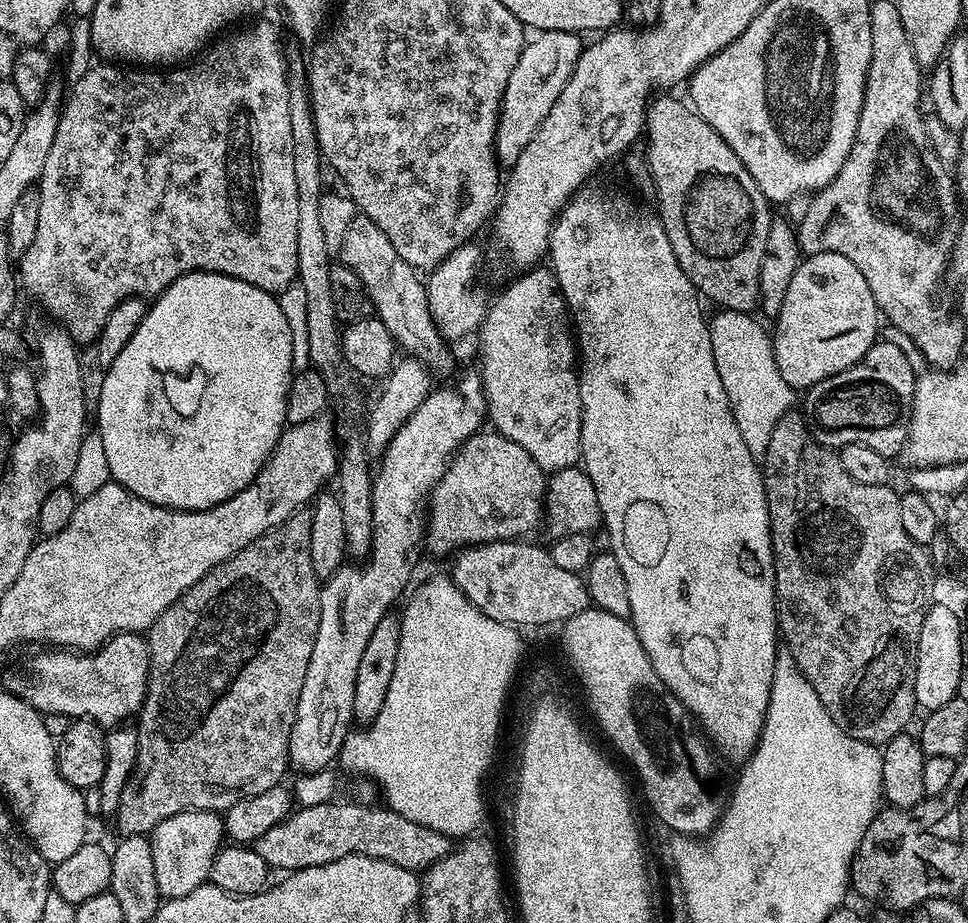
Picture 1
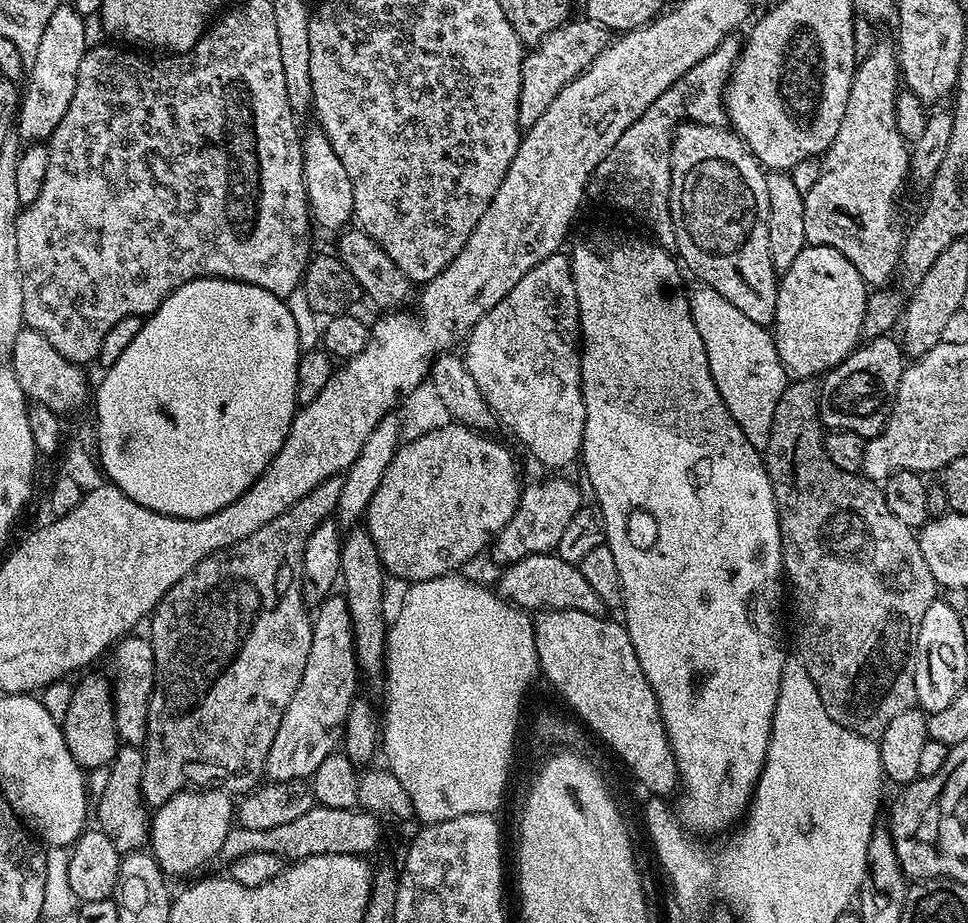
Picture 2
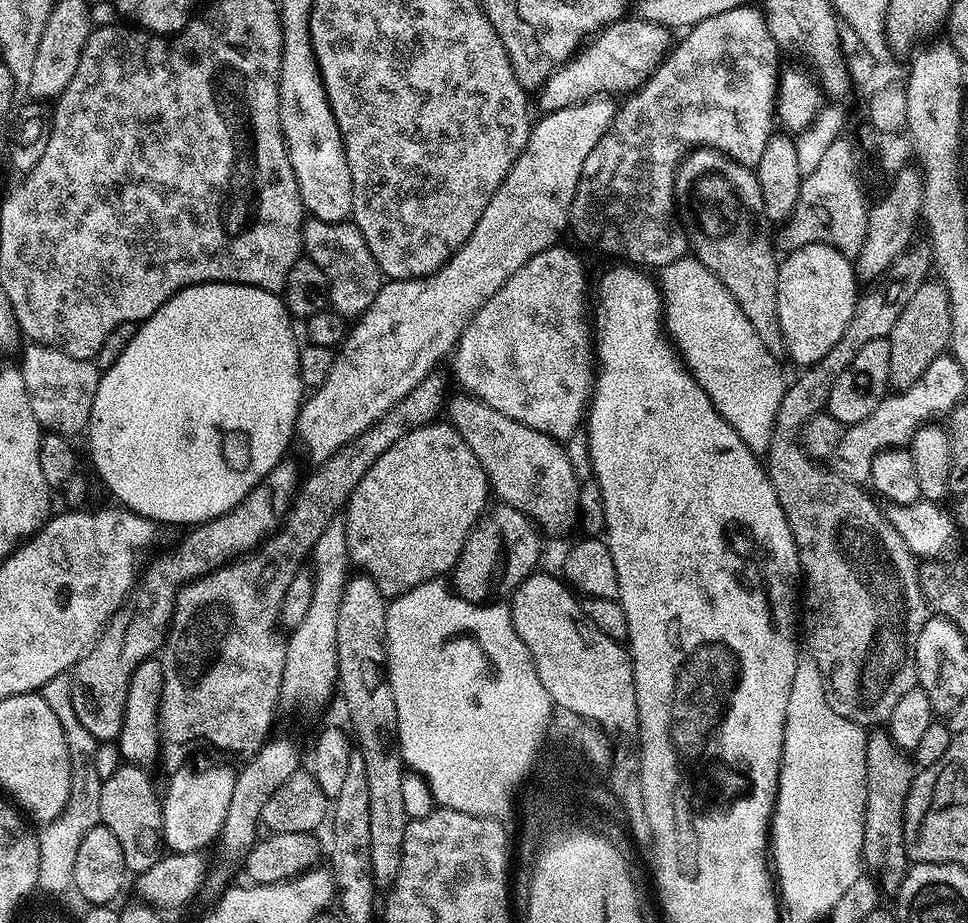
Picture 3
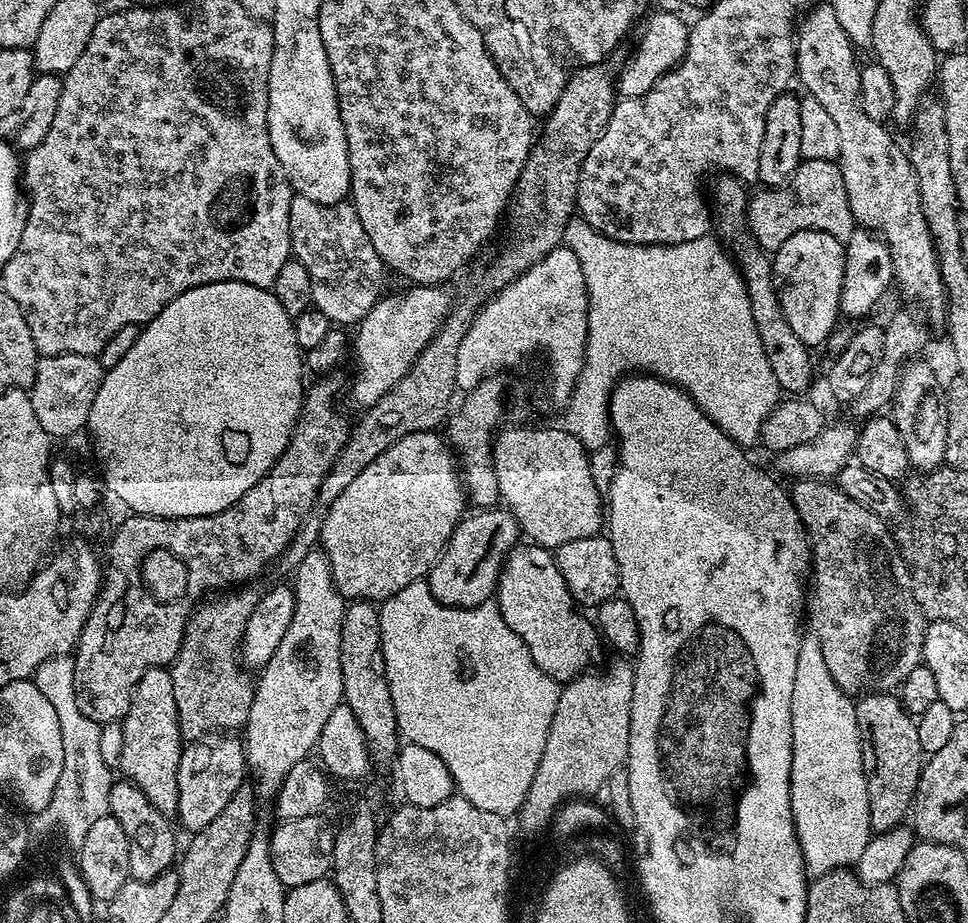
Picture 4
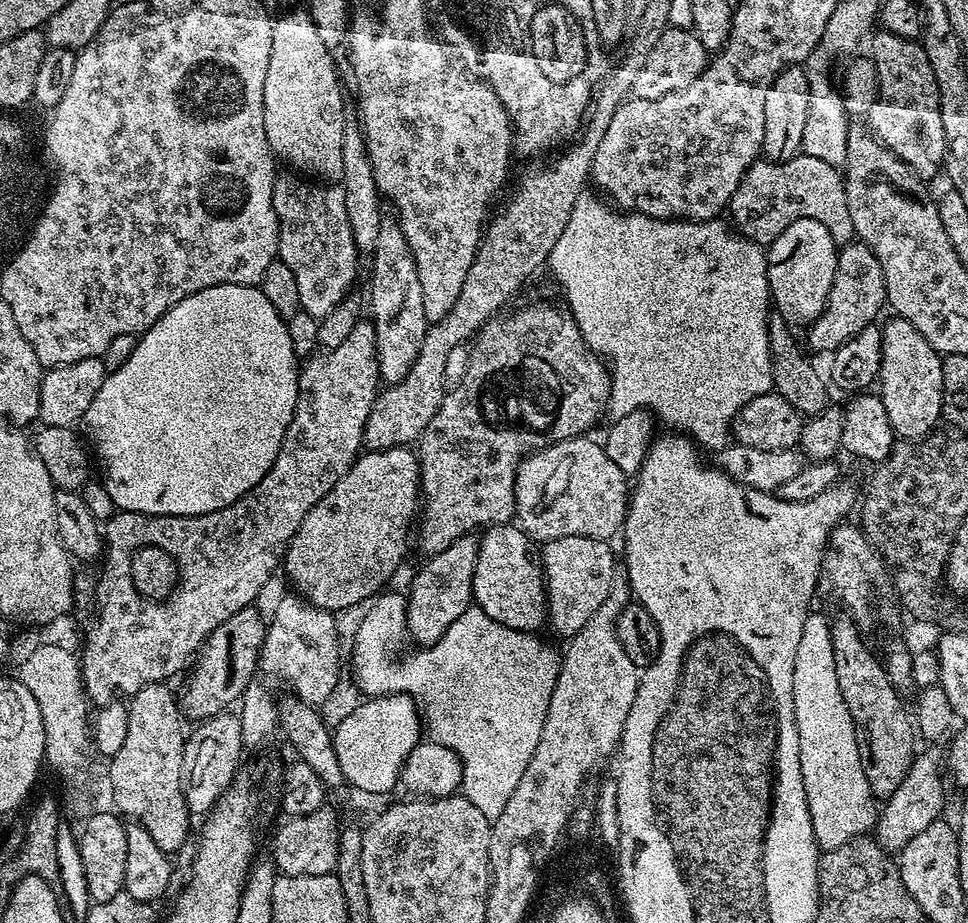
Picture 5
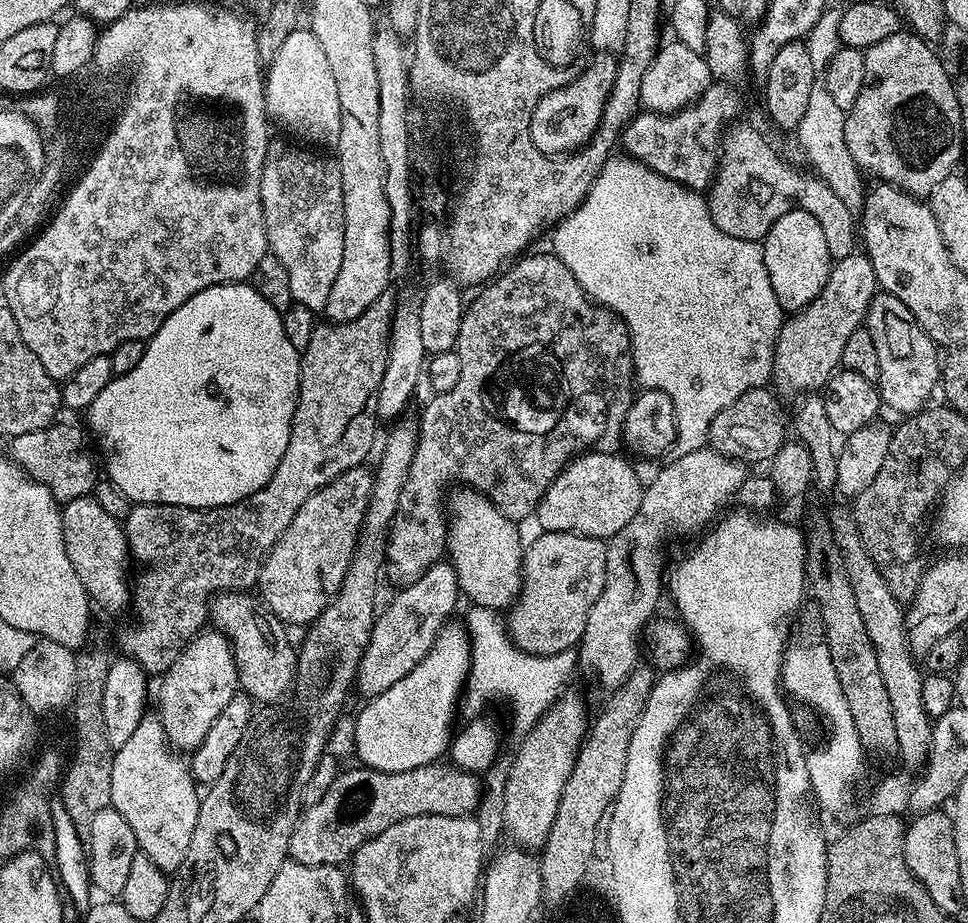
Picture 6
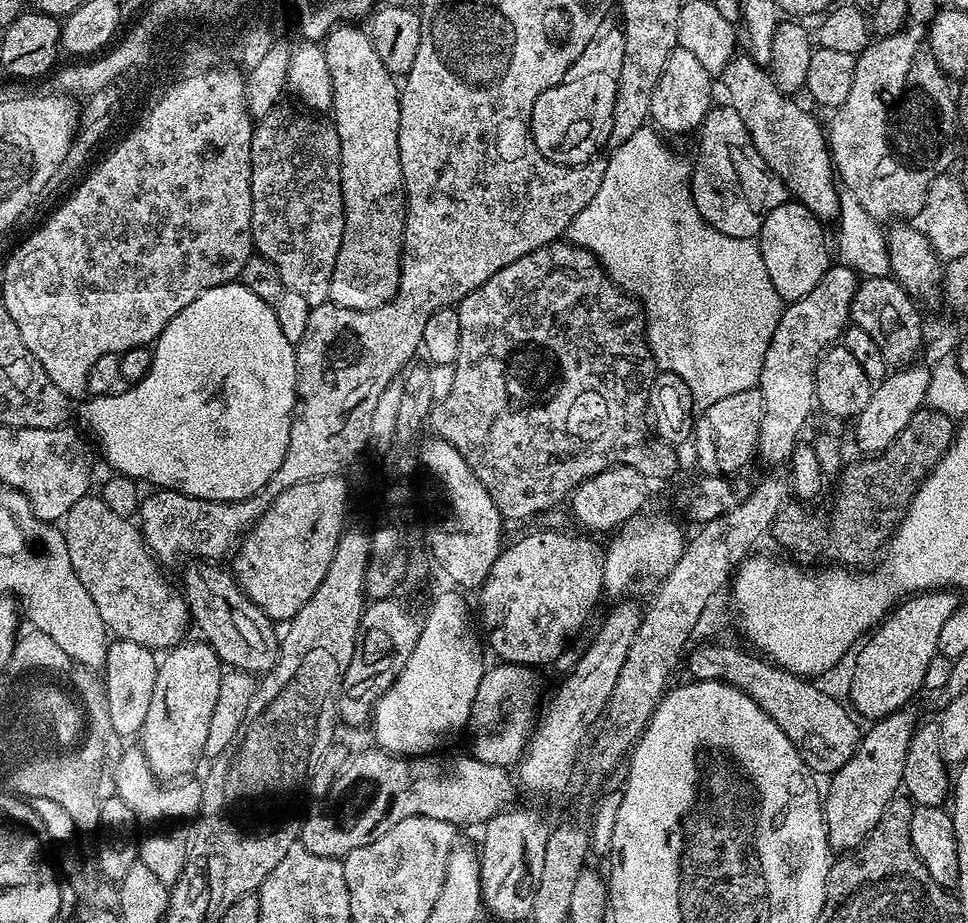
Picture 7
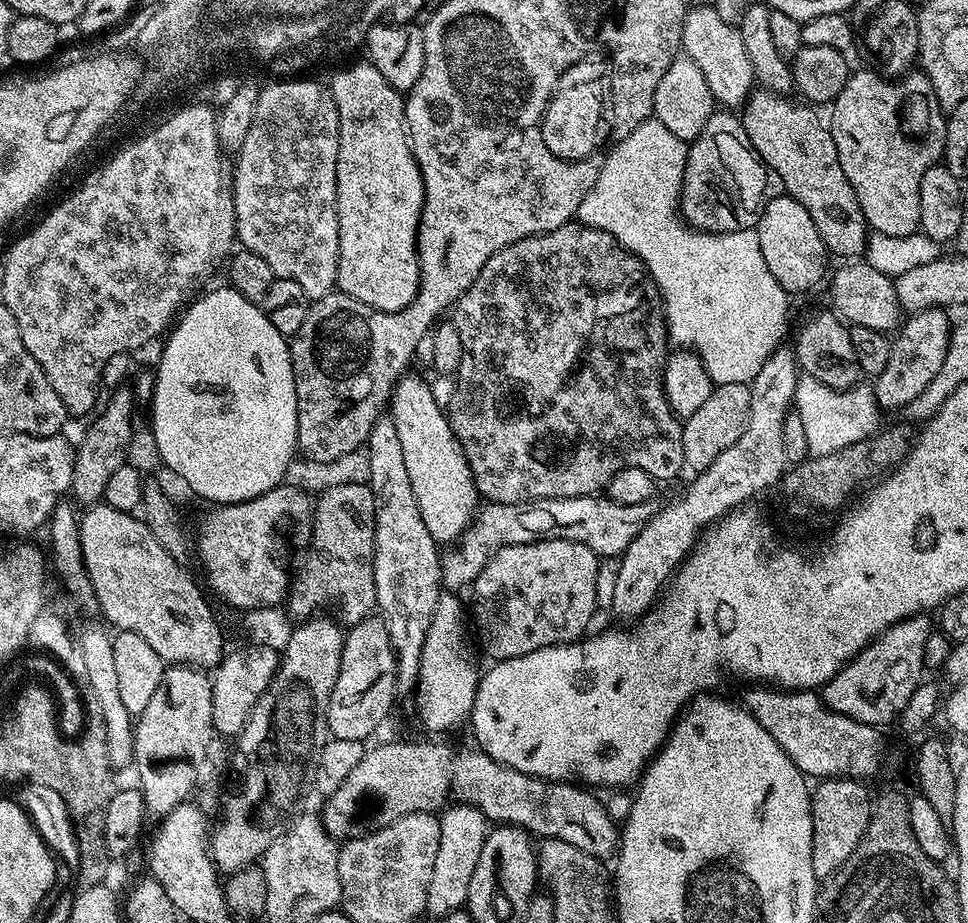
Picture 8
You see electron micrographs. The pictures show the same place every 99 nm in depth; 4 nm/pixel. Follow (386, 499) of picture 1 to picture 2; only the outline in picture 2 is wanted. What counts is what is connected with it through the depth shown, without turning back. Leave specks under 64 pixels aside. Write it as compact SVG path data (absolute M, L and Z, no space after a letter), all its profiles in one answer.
M333 594L315 609L306 670L302 682L298 682L298 690L294 690L294 698L290 698L290 706L286 706L286 714L282 714L282 726L278 726L278 734L274 734L270 754L266 756L263 775L269 781L307 781L327 756L341 747L346 714L358 696L356 680L358 669L350 610L343 595Z

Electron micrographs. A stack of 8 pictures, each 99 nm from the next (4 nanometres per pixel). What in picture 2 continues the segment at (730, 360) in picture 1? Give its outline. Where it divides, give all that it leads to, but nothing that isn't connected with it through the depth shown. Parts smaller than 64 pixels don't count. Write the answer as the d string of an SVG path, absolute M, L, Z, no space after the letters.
M696 286L696 289L691 289L688 305L694 326L698 326L698 334L702 334L710 374L714 378L714 386L718 386L718 394L722 394L722 402L726 402L726 410L730 410L742 434L746 434L750 446L764 449L770 442L774 406L790 382L778 358L773 333L763 324L750 322L738 306L730 306L730 302L726 302L726 298L713 288Z

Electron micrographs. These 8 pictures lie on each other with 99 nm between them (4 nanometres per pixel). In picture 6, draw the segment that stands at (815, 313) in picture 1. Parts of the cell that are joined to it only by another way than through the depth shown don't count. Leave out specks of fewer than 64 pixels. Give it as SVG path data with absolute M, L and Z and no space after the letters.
M790 210L770 226L765 234L762 247L766 274L770 274L770 286L774 286L774 294L778 298L785 313L799 312L811 300L818 298L822 286L826 286L826 278L834 263L826 234L822 234L822 226L814 214L806 210Z

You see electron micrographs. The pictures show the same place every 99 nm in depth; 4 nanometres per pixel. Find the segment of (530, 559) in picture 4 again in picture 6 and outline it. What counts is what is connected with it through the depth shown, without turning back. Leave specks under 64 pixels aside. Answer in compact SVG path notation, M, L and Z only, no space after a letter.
M469 488L459 490L459 494L449 495L446 500L449 516L446 556L456 571L463 599L472 600L468 602L478 608L502 610L511 607L519 595L519 584L523 580L521 566L524 564L525 545L522 540L520 544L520 532L516 529L519 528L517 521L503 516L488 497Z

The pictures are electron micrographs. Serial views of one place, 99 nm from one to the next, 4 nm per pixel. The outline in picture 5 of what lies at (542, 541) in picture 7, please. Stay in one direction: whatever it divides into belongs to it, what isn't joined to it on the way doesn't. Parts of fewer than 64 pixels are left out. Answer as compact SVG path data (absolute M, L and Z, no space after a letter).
M571 536L570 538L554 538L543 545L542 567L544 569L544 590L548 601L546 613L546 624L553 628L558 635L563 638L571 638L590 622L594 610L606 602L606 594L610 594L613 576L618 572L618 560L612 557L613 545L606 540L595 540L594 538L582 538L581 536Z

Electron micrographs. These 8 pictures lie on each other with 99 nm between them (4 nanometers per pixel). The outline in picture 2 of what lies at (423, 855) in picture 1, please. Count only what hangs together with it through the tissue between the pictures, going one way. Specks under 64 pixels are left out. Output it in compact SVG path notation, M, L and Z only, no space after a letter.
M313 806L306 810L306 814L302 814L302 818L286 822L286 826L274 826L270 830L250 830L243 826L234 826L226 834L226 842L222 846L219 859L231 862L242 858L242 854L274 854L285 862L295 862L318 854L368 854L364 852L376 849L382 838L379 817L366 810L355 811L351 812L345 806Z

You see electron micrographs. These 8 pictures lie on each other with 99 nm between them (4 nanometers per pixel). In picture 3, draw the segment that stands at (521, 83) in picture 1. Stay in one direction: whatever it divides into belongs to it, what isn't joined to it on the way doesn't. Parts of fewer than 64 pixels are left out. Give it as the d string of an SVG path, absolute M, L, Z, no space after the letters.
M621 18L607 24L587 41L572 57L538 89L541 113L562 110L571 104L581 104L592 96L616 94L619 88L641 88L664 61L670 51L669 29L657 24L647 24L639 18Z

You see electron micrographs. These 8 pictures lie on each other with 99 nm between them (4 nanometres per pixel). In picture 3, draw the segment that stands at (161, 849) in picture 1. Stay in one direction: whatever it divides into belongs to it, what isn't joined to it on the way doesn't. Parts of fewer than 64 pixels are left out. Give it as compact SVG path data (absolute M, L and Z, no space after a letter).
M185 766L167 777L168 789L163 789L164 842L169 853L204 852L207 844L217 839L226 822L226 810L230 810L230 797L234 795L236 772L228 768L191 768Z

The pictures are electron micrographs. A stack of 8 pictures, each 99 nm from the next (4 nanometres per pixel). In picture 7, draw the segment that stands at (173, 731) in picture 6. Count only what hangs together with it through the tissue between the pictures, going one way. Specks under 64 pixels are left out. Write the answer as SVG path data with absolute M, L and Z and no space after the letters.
M181 642L167 649L157 666L157 677L147 707L146 720L138 733L138 746L144 751L150 770L162 782L176 782L192 774L204 756L210 718L218 703L222 665L209 644Z

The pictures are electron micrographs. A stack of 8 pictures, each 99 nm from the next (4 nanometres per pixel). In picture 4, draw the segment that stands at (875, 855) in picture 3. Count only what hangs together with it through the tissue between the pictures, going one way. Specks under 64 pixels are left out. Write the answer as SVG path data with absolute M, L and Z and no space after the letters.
M864 694L855 701L858 734L862 746L862 766L866 774L866 794L870 802L870 826L873 833L889 832L905 823L920 781L920 769L926 754L920 749L913 713L908 712L892 694Z

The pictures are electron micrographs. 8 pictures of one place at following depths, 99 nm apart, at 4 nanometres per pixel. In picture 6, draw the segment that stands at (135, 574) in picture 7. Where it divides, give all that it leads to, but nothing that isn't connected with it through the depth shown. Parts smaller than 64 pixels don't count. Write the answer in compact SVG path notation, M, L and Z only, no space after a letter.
M95 495L83 496L67 501L62 508L64 521L64 545L66 554L70 554L70 562L74 562L74 570L78 570L78 578L82 578L82 586L88 592L88 599L97 609L105 608L108 612L120 612L130 604L130 576L128 580L128 539L121 521L110 518L102 506L98 506Z

